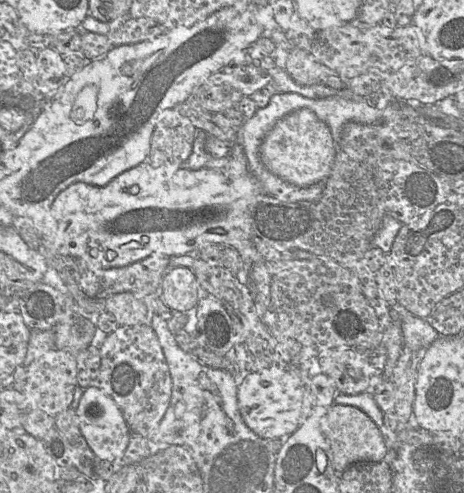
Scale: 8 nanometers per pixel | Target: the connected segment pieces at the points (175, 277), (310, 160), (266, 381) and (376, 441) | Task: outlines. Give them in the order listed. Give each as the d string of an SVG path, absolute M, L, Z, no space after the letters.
M177 266L164 275L159 294L173 312L186 313L196 307L201 289L193 269Z
M307 108L296 110L279 120L260 147L265 166L278 177L300 187L325 181L331 173L336 153L337 145L331 130Z
M298 368L286 370L264 369L249 373L238 386L238 407L244 423L259 437L274 439L290 436L301 424L301 414L307 387L298 374Z
M333 404L327 412L328 441L333 455L333 467L338 474L357 462L385 460L388 448L377 425L357 407Z

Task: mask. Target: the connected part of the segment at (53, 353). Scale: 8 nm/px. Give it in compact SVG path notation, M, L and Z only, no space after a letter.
M51 349L27 367L23 392L30 396L40 409L51 416L57 416L70 408L77 387L77 375L76 357L59 349Z

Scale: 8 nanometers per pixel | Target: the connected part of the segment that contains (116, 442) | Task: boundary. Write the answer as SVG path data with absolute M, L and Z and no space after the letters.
M87 387L79 401L76 414L82 435L101 461L114 462L123 456L132 434L120 408L108 395L100 388Z

